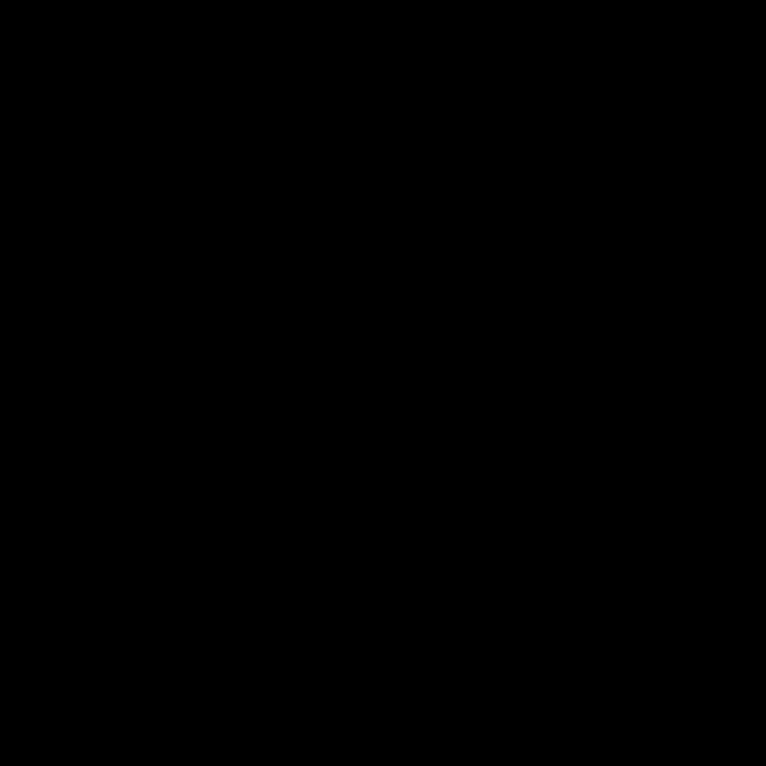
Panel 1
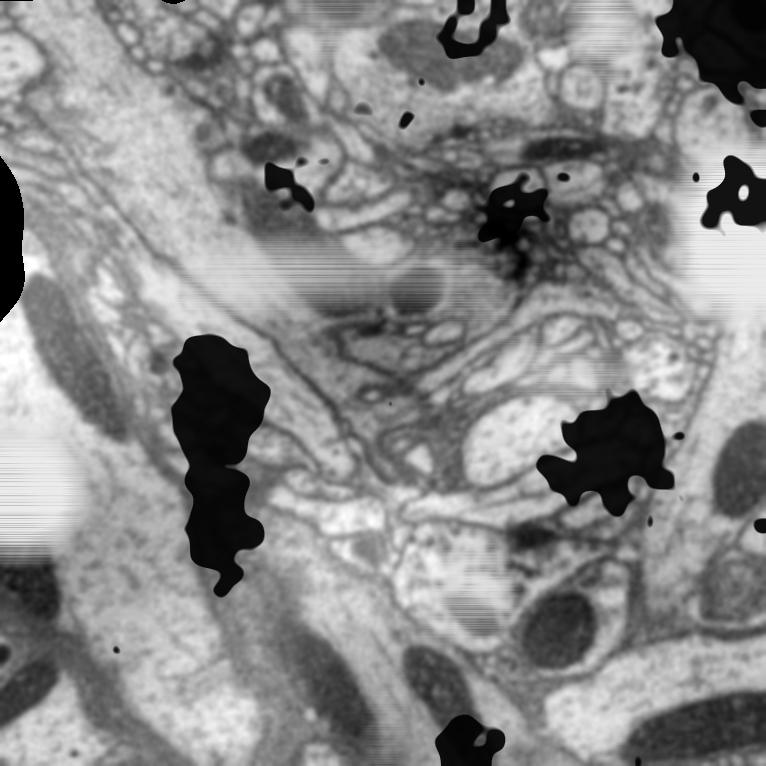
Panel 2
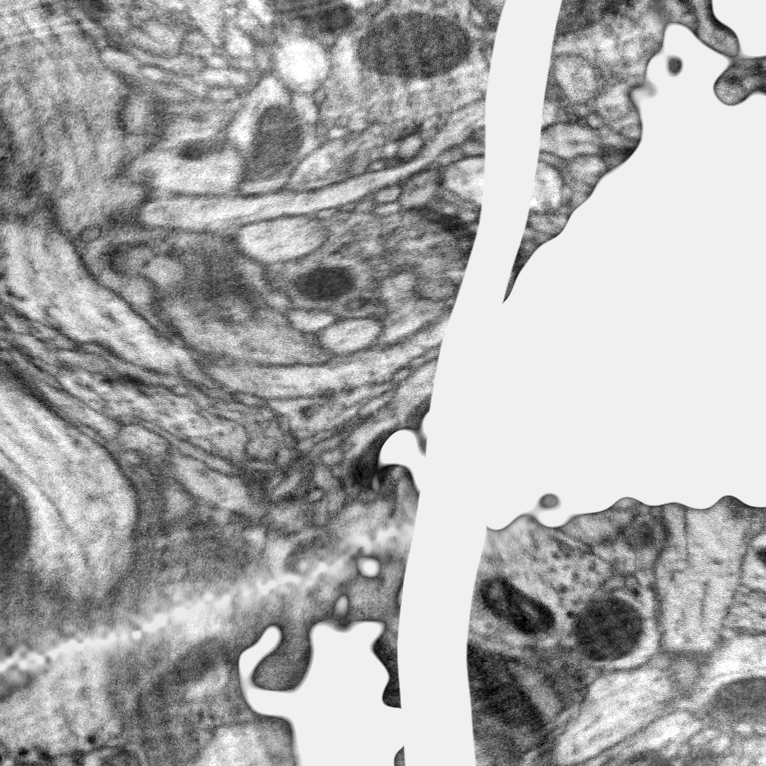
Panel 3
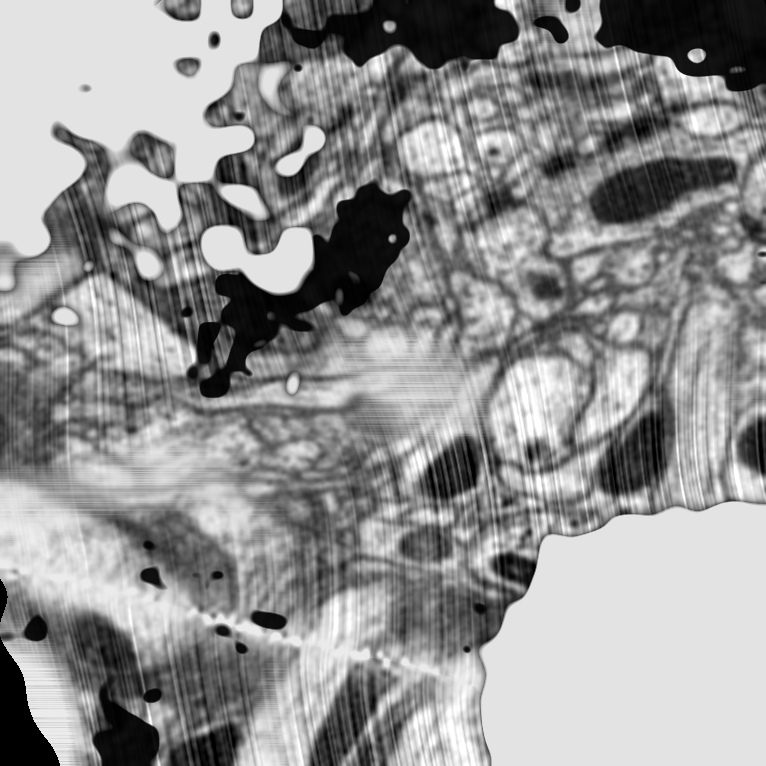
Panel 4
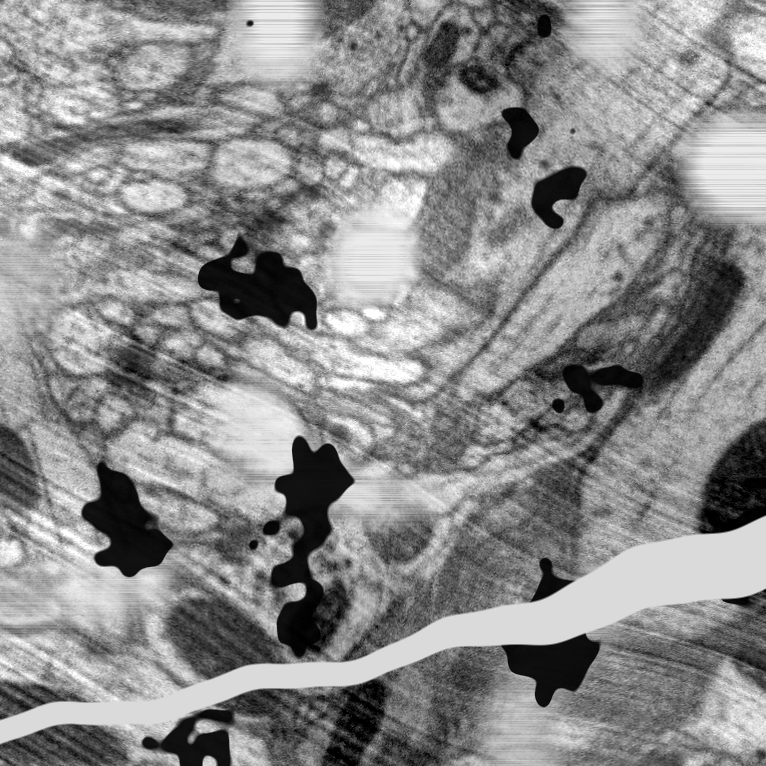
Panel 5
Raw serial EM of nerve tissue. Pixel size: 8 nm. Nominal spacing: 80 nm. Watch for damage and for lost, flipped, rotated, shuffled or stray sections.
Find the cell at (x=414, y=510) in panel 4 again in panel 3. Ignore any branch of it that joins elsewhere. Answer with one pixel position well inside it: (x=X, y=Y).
(x=352, y=524)

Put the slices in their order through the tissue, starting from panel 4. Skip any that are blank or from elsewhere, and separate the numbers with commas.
4, 3, 5, 2

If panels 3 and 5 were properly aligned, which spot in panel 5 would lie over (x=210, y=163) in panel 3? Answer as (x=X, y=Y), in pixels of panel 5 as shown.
(x=476, y=91)

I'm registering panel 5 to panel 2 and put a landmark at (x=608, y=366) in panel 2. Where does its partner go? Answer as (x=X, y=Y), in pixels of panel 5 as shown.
(x=143, y=347)

